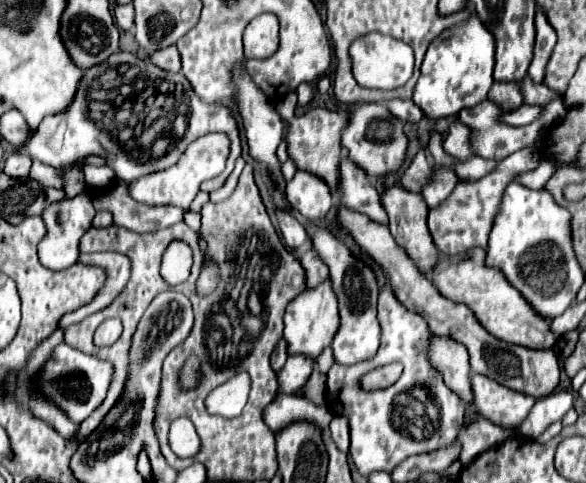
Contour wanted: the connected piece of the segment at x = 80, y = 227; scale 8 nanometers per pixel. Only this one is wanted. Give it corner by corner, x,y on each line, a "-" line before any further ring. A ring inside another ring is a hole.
87,190
77,194
75,198
63,198
55,204
49,204
41,214
45,228
47,228
47,234
39,242
39,248
37,248
41,264
49,270
65,270
65,268
73,266
77,262
77,256
79,256
79,238
83,236
83,232
87,228
91,228
93,216
95,216
93,198

